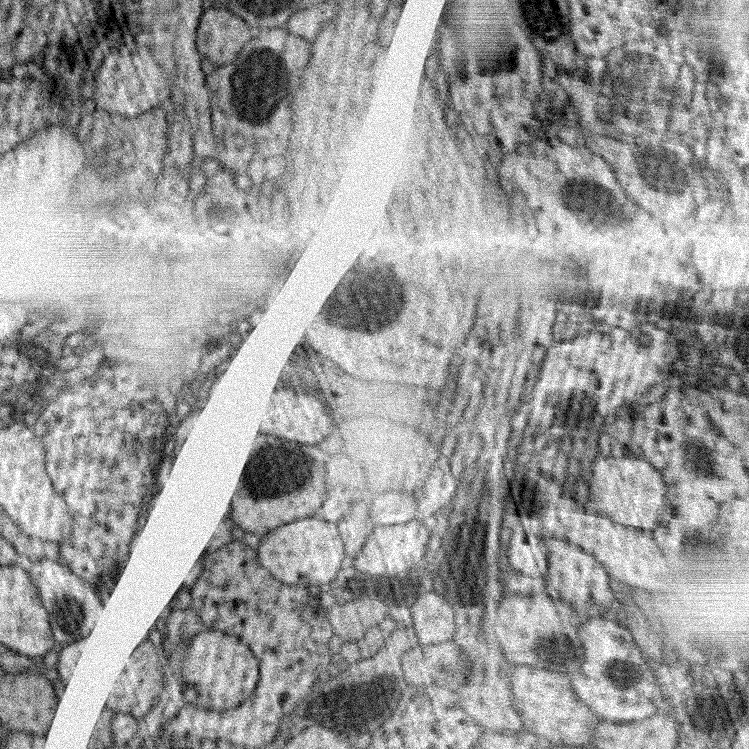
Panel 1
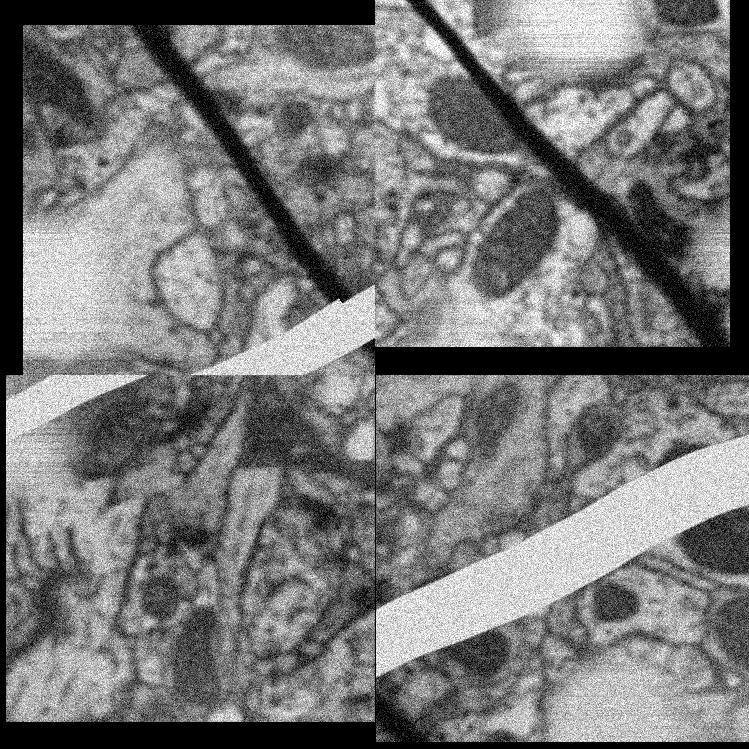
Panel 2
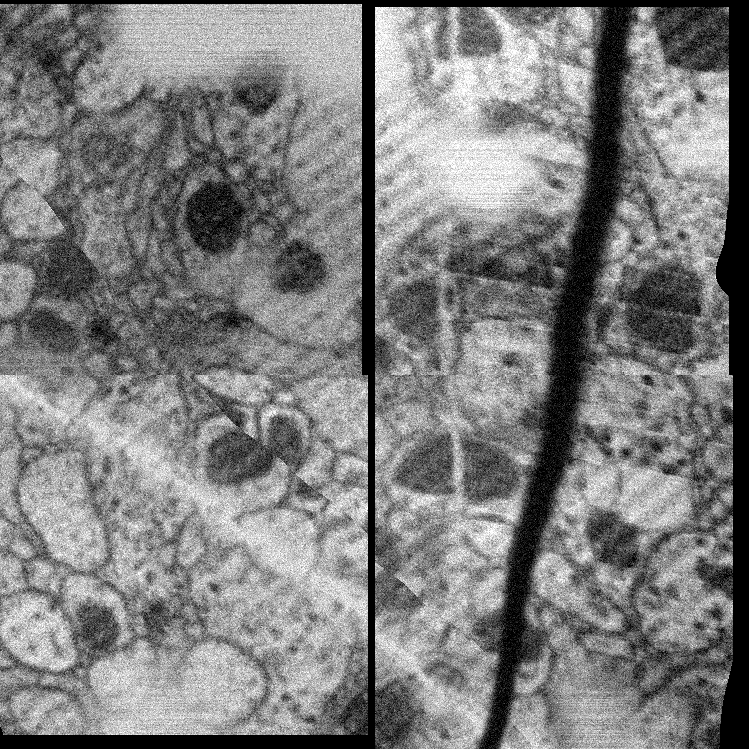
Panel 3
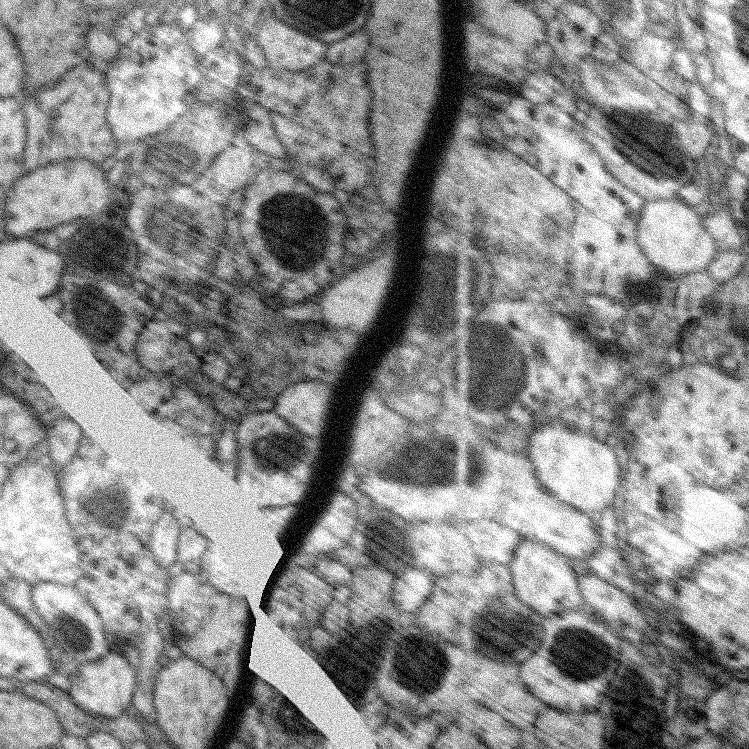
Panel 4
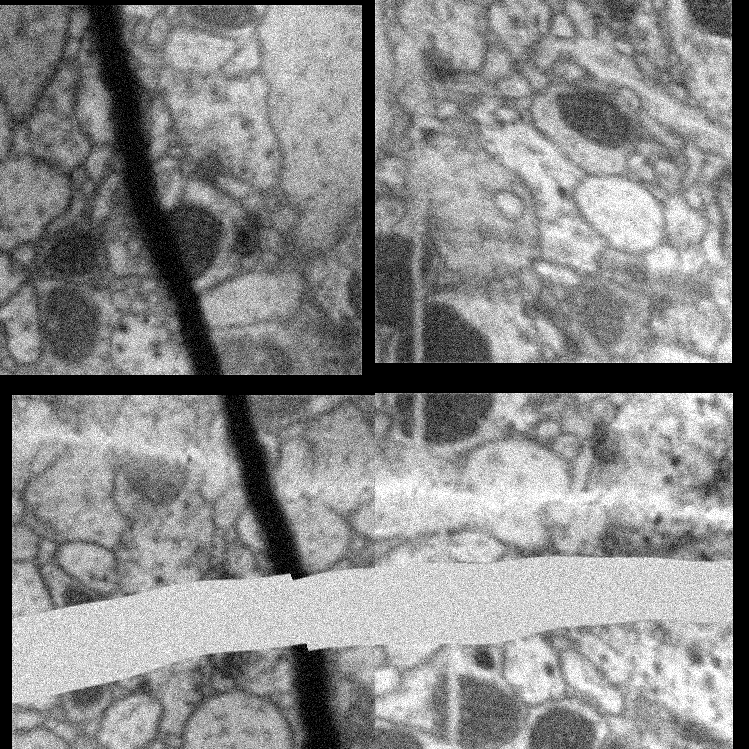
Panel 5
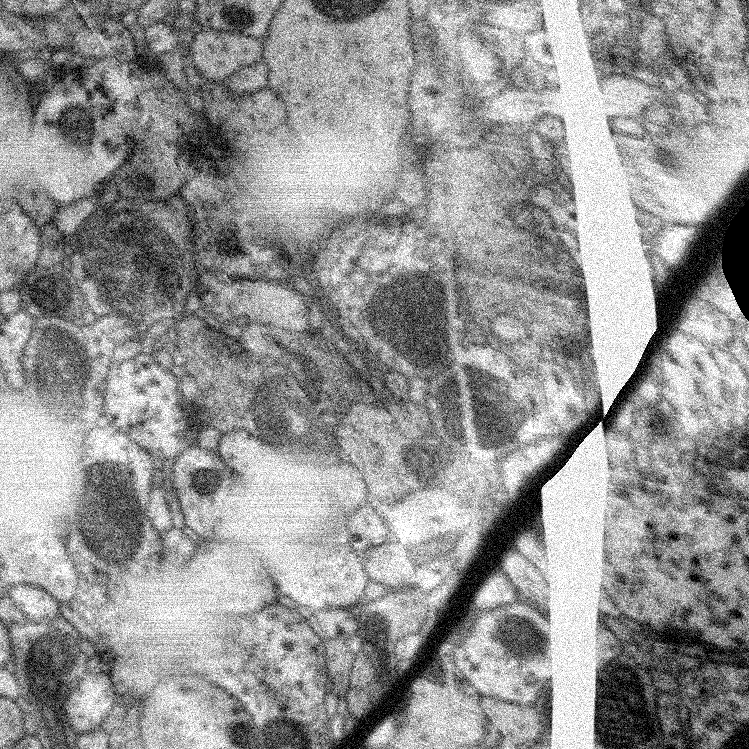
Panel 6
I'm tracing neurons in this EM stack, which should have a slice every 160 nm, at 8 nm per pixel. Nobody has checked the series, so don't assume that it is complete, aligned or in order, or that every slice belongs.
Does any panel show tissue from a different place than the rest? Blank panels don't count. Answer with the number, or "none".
2

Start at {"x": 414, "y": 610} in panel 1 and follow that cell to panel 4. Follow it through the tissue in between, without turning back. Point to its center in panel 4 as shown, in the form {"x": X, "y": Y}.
{"x": 411, "y": 589}

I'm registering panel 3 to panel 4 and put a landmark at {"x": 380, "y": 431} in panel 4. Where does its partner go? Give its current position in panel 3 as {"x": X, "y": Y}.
{"x": 380, "y": 444}

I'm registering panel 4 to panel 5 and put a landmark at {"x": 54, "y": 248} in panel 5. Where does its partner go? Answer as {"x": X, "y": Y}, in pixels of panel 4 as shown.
{"x": 74, "y": 249}

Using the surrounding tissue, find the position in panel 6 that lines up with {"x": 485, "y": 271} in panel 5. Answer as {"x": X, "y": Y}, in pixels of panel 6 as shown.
{"x": 520, "y": 321}

